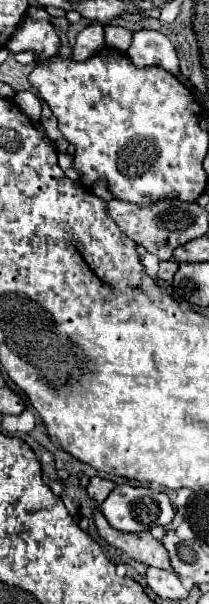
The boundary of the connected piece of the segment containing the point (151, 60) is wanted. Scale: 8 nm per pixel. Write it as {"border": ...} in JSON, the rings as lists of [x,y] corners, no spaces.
{"border":[[[137,31],[127,55],[137,67],[161,67],[171,75],[179,75],[177,51],[159,31]]]}

